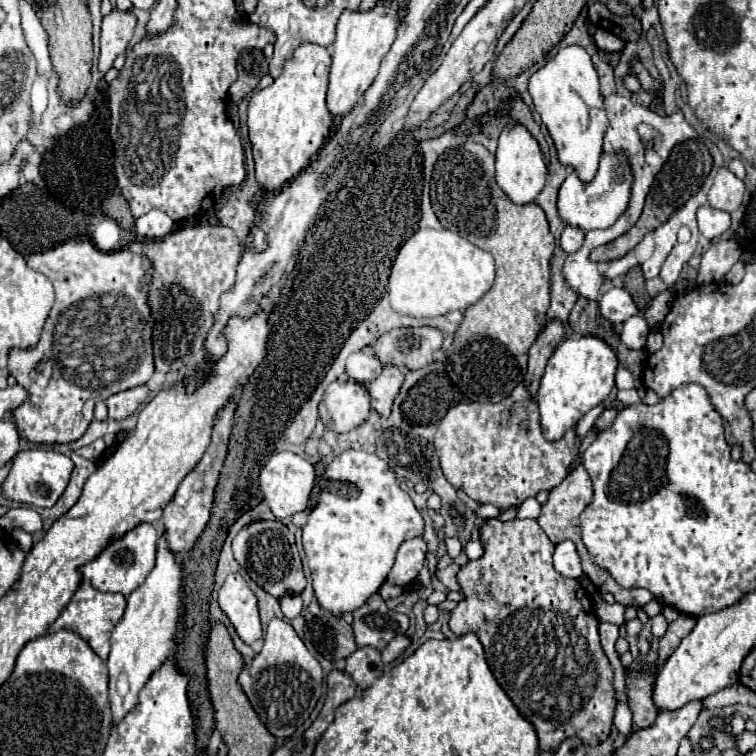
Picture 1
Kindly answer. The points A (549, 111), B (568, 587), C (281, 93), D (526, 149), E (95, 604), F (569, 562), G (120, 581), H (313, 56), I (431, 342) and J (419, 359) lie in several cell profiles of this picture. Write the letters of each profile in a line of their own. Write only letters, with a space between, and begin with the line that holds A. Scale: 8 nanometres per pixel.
A
B
C H
D
E
F
G
I J

